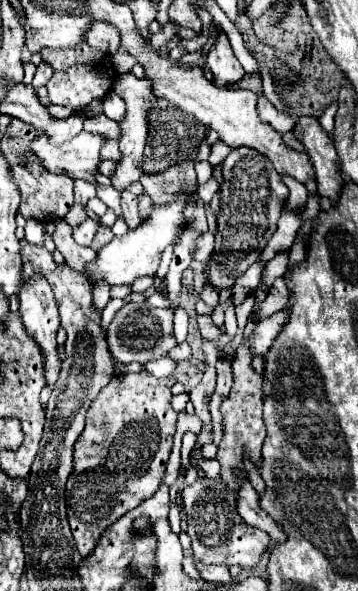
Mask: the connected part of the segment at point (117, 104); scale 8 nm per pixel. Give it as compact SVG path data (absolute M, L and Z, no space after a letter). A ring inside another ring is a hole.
M108 91L108 95L104 97L102 105L104 105L104 113L106 113L106 117L108 117L108 119L118 121L118 123L124 119L126 105L124 105L124 101L122 101L114 91Z

